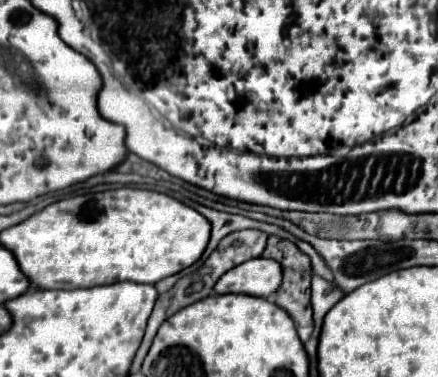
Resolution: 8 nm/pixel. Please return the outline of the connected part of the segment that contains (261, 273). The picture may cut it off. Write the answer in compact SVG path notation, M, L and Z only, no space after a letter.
M255 258L225 272L217 280L215 292L217 294L241 292L249 296L269 298L279 286L281 286L281 266L267 258Z

